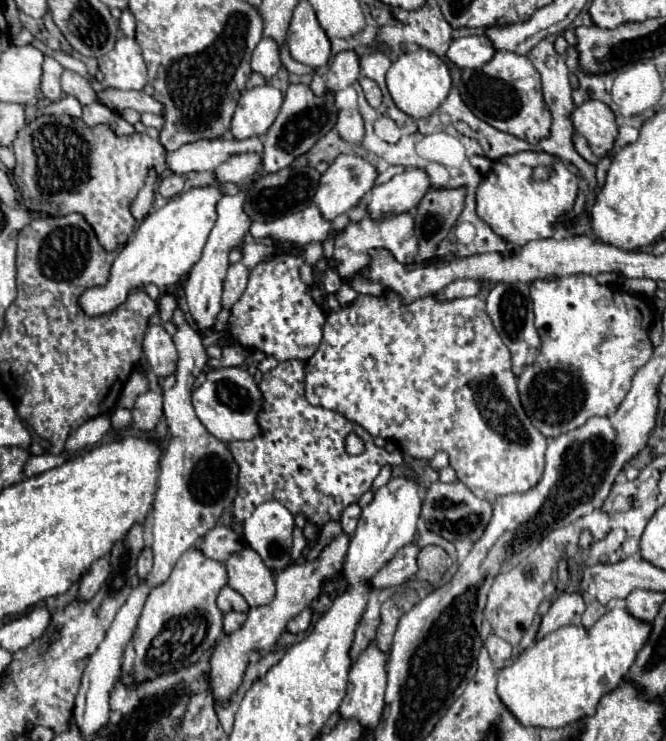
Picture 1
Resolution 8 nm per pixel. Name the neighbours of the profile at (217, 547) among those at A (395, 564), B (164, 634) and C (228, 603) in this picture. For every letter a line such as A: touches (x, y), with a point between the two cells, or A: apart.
A: apart
B: touches (209, 557)
C: apart

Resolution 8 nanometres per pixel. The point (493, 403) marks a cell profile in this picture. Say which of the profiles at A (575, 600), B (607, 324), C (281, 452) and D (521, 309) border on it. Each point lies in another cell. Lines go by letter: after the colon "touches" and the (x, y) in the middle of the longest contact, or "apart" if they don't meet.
A: apart
B: touches (525, 412)
C: touches (331, 409)
D: touches (499, 337)

